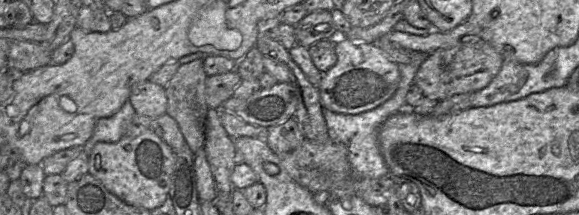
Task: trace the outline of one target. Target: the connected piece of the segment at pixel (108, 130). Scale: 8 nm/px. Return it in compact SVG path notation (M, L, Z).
M129 99L113 116L97 120L92 137L83 146L87 154L91 154L98 142L115 143L125 136L128 122L135 115L135 110Z

